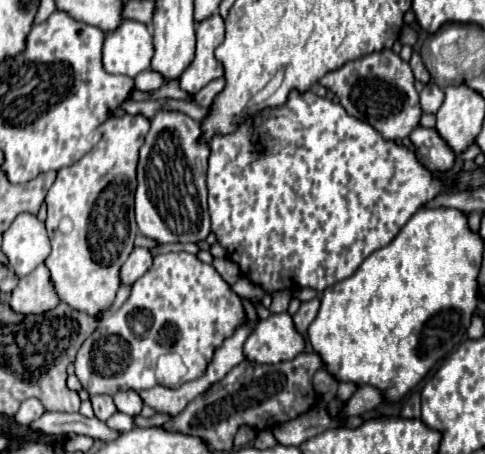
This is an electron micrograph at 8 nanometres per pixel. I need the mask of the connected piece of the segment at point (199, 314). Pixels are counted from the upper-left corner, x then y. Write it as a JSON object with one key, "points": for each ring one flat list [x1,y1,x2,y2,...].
{"points":[[188,252,160,254,154,256,152,268,132,284,132,292,122,308,104,316,98,328,86,338,74,362,76,376,90,396,112,396,122,384,124,390,140,392,158,384,154,376,158,356,176,352,188,368,186,382,196,380,206,372,214,350,222,346,244,320,242,298,232,292,212,264,204,264]]}

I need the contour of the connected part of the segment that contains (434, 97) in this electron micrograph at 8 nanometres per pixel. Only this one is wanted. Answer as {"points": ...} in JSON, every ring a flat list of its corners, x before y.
{"points":[[428,82,420,92,420,106,424,114,436,114,442,100,444,100,444,92,434,82]]}

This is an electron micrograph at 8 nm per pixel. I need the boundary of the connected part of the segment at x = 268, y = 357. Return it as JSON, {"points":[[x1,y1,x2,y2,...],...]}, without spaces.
{"points":[[288,312,258,320,244,342,244,356,256,364,278,364,296,358,304,350,304,338,292,328]]}

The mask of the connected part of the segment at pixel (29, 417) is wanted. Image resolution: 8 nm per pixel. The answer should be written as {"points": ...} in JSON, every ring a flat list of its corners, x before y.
{"points":[[28,398,28,400,22,402,22,406,20,406,20,410,16,412,14,420,16,420,20,426,30,426,30,424,32,424,34,420,38,420,44,412,46,412,46,410,44,410,44,406,42,406,42,402,40,402,38,398]]}

